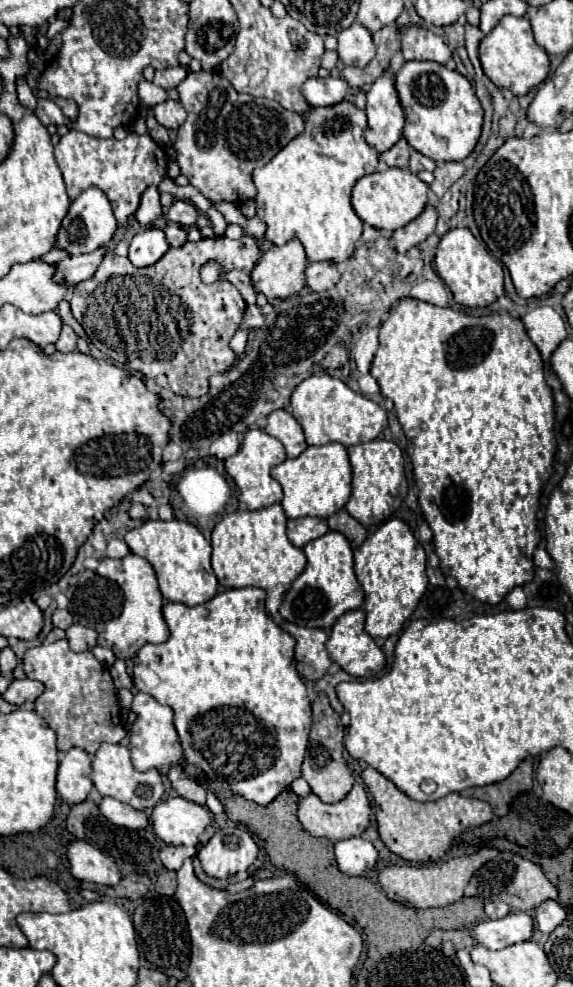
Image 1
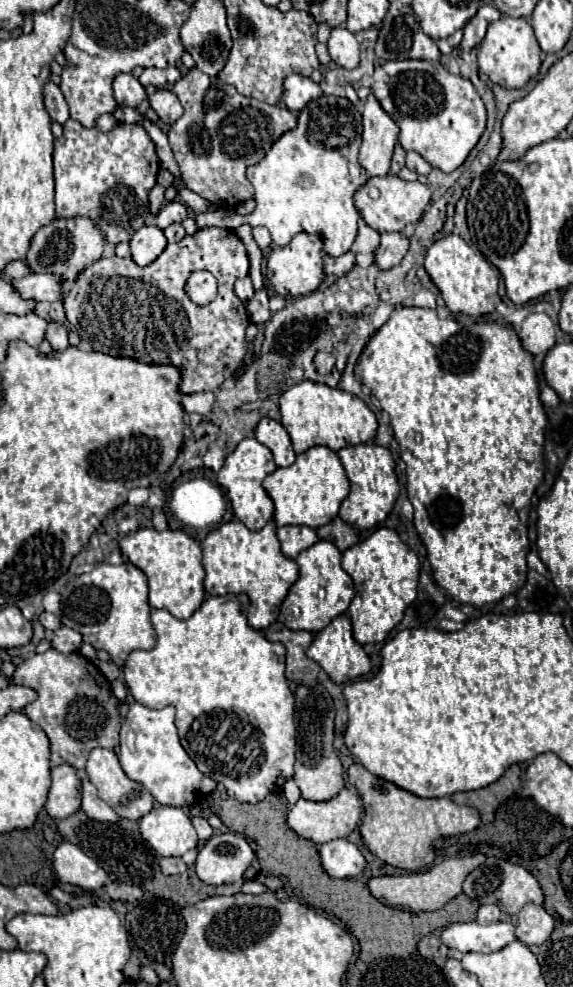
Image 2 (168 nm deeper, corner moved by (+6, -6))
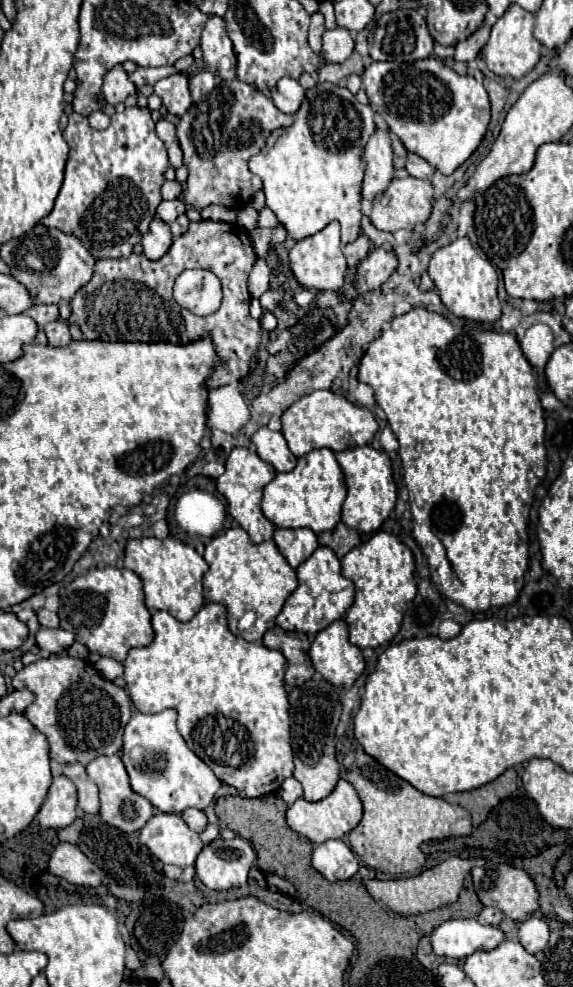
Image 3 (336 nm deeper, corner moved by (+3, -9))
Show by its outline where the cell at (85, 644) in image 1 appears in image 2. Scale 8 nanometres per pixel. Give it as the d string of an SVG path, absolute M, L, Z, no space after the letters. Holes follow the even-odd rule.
M62 626L62 628L58 628L54 632L54 638L50 642L52 642L52 648L58 650L58 652L64 652L64 654L78 652L78 648L82 644L82 634L76 632L76 630L72 630L72 628Z

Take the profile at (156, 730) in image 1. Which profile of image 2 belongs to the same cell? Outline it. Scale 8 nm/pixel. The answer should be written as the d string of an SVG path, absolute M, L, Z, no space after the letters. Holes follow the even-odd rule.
M130 704L130 710L120 730L120 764L126 776L150 790L152 798L162 806L194 806L202 802L214 788L216 782L204 776L194 760L186 754L180 744L174 726L174 708L152 710L142 704Z

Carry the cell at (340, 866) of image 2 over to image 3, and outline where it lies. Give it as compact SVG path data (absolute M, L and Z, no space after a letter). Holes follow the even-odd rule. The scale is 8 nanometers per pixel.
M331 839L315 845L313 867L329 881L347 881L359 871L359 861L341 839Z

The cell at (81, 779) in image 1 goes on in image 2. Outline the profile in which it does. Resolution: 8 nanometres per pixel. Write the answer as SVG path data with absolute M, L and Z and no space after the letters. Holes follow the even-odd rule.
M70 764L52 768L52 786L44 808L48 816L58 820L80 808L80 778Z

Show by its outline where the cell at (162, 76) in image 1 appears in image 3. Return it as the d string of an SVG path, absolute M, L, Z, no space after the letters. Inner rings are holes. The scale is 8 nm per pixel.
M137 67L135 73L131 73L131 81L141 89L145 85L155 85L159 79L163 77L169 77L169 75L175 75L179 73L175 67L157 67L157 69L151 69L151 67Z

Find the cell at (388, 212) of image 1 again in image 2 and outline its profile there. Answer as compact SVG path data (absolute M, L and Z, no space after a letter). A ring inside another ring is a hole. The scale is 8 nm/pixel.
M384 176L384 178L368 178L368 182L356 192L356 208L366 220L368 226L372 226L378 232L398 232L406 224L416 224L426 206L430 202L430 188L422 182L406 182L398 176ZM370 188L376 190L376 194L370 194Z

